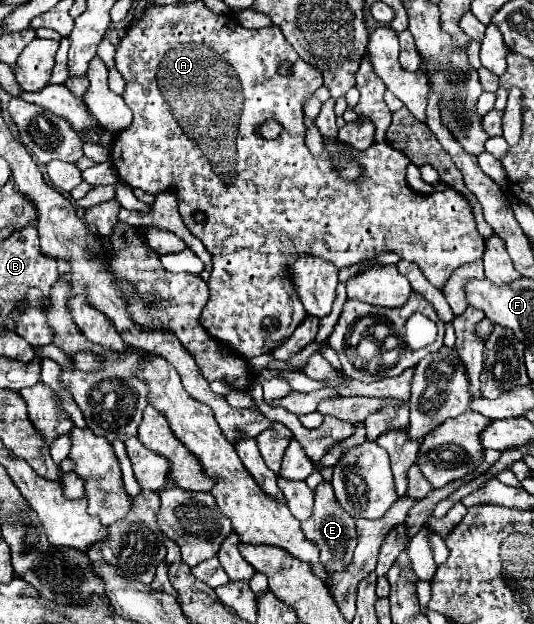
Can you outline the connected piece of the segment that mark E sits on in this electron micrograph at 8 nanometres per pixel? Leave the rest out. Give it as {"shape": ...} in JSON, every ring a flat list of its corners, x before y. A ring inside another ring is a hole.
{"shape":[[322,482,314,490,314,510,308,520,302,522,302,532,308,540,312,540,320,548,320,562,330,570,334,566,348,566,352,562,352,552,356,548,358,536,356,536,356,526,354,518,342,510,342,506,336,502,334,490,330,482]]}

